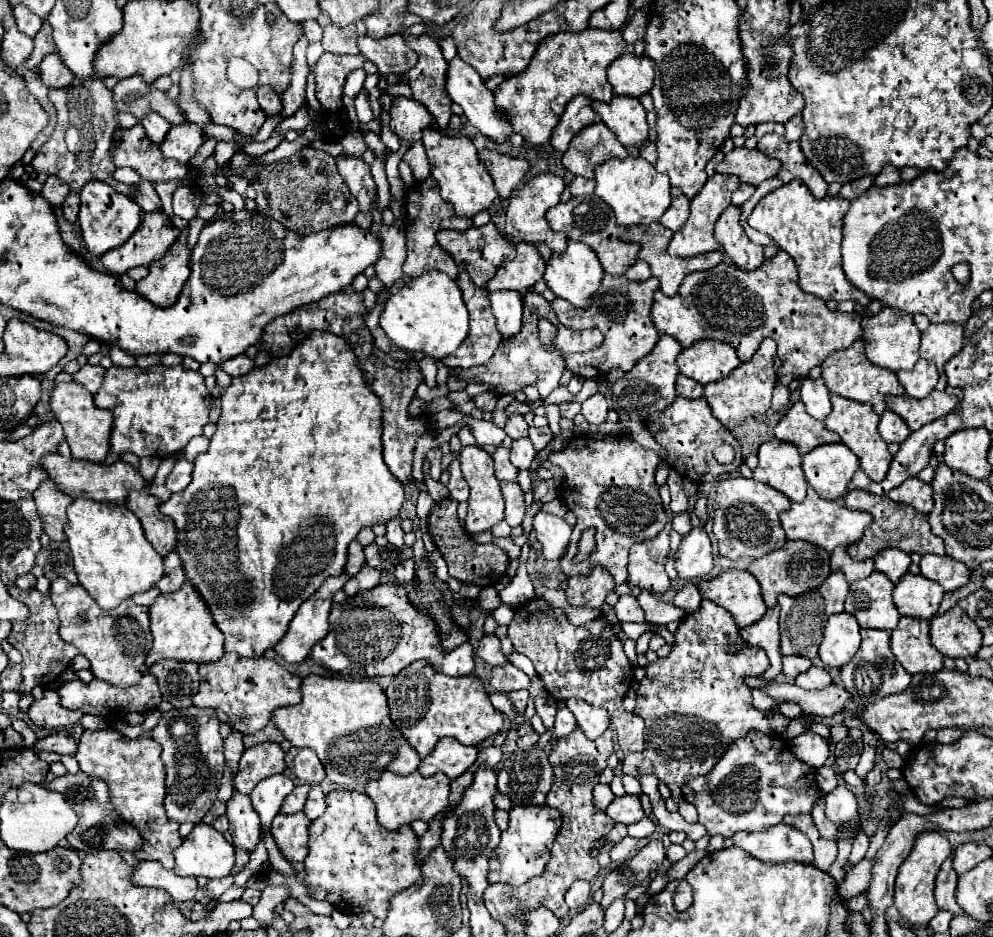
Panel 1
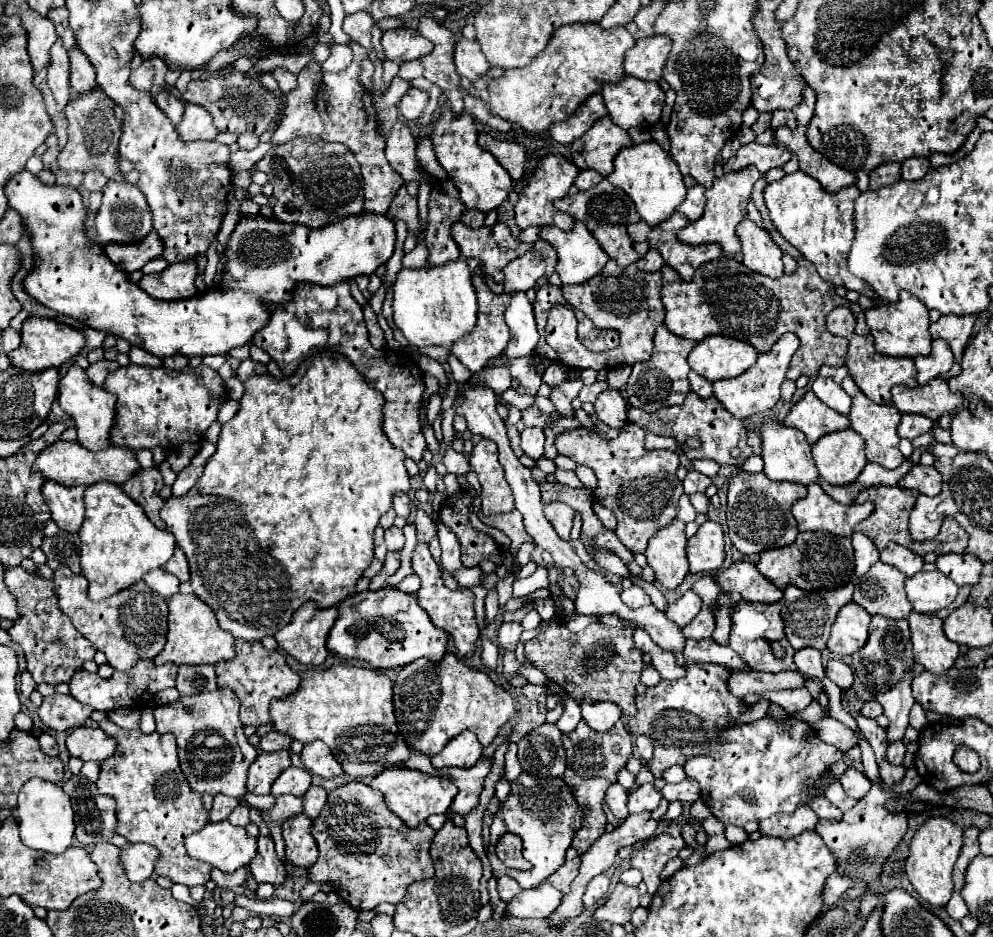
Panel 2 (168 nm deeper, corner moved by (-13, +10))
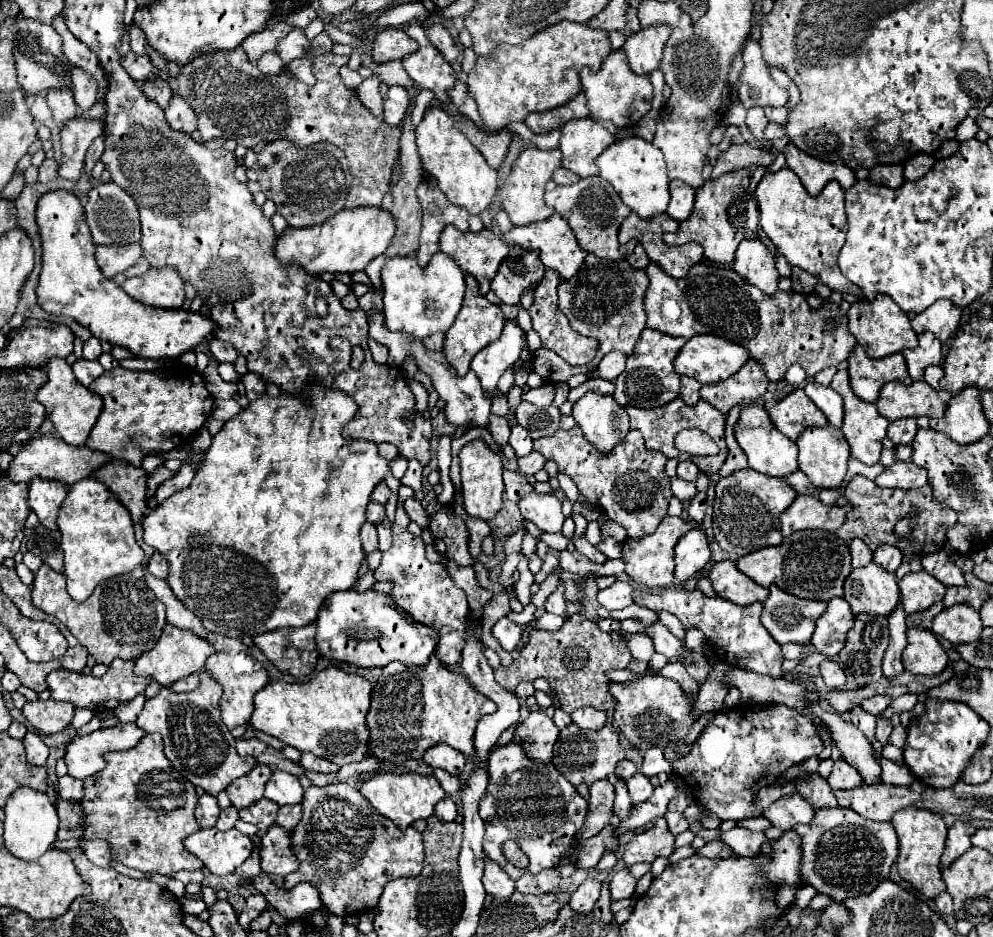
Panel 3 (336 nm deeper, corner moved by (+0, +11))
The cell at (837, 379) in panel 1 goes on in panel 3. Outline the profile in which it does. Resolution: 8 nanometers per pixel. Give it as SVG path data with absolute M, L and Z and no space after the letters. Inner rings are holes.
M859 344L849 354L849 378L853 392L865 402L875 402L881 386L891 380L911 384L911 376L907 374L907 364L901 352L873 360Z

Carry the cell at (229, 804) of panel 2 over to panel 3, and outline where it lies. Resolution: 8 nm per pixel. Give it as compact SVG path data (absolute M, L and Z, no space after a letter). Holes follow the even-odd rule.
M203 794L199 798L197 810L195 810L197 824L201 828L213 828L215 822L217 822L217 818L219 818L219 812L221 812L221 808L217 806L217 800L211 794Z

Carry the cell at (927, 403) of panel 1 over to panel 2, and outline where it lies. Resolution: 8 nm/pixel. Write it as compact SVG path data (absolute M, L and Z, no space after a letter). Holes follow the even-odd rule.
M932 379L932 383L908 389L896 385L892 389L892 403L900 413L918 413L930 419L938 419L942 413L948 413L962 405L962 393L952 393L946 379Z

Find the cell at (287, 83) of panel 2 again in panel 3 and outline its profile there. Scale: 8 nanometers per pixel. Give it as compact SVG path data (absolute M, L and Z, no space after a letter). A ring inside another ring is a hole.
M265 52L265 54L261 54L261 58L255 62L255 66L257 66L263 74L279 74L279 70L283 68L283 60L281 60L275 52Z

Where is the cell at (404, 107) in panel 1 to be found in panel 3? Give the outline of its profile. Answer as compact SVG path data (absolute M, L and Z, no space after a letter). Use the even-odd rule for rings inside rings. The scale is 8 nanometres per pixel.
M391 86L383 100L383 122L389 126L399 126L409 106L409 94L401 86Z

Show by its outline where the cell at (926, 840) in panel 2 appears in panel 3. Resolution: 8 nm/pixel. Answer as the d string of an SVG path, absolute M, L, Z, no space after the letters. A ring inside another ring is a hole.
M907 808L895 812L895 818L891 818L891 826L899 836L899 856L897 856L899 876L911 882L927 898L937 898L941 892L945 892L945 882L939 870L939 858L943 854L947 838L947 826L943 818L931 810Z

